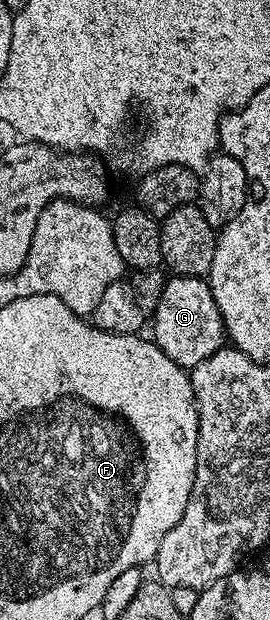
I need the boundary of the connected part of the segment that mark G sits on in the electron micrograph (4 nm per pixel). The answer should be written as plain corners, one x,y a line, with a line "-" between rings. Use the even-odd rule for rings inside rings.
169,277
162,288
158,308
150,316
150,330
151,326
156,347
166,352
174,364
185,368
202,364
206,356
214,356
214,352
226,346
224,321
218,312
218,304
214,304
212,289
204,278

